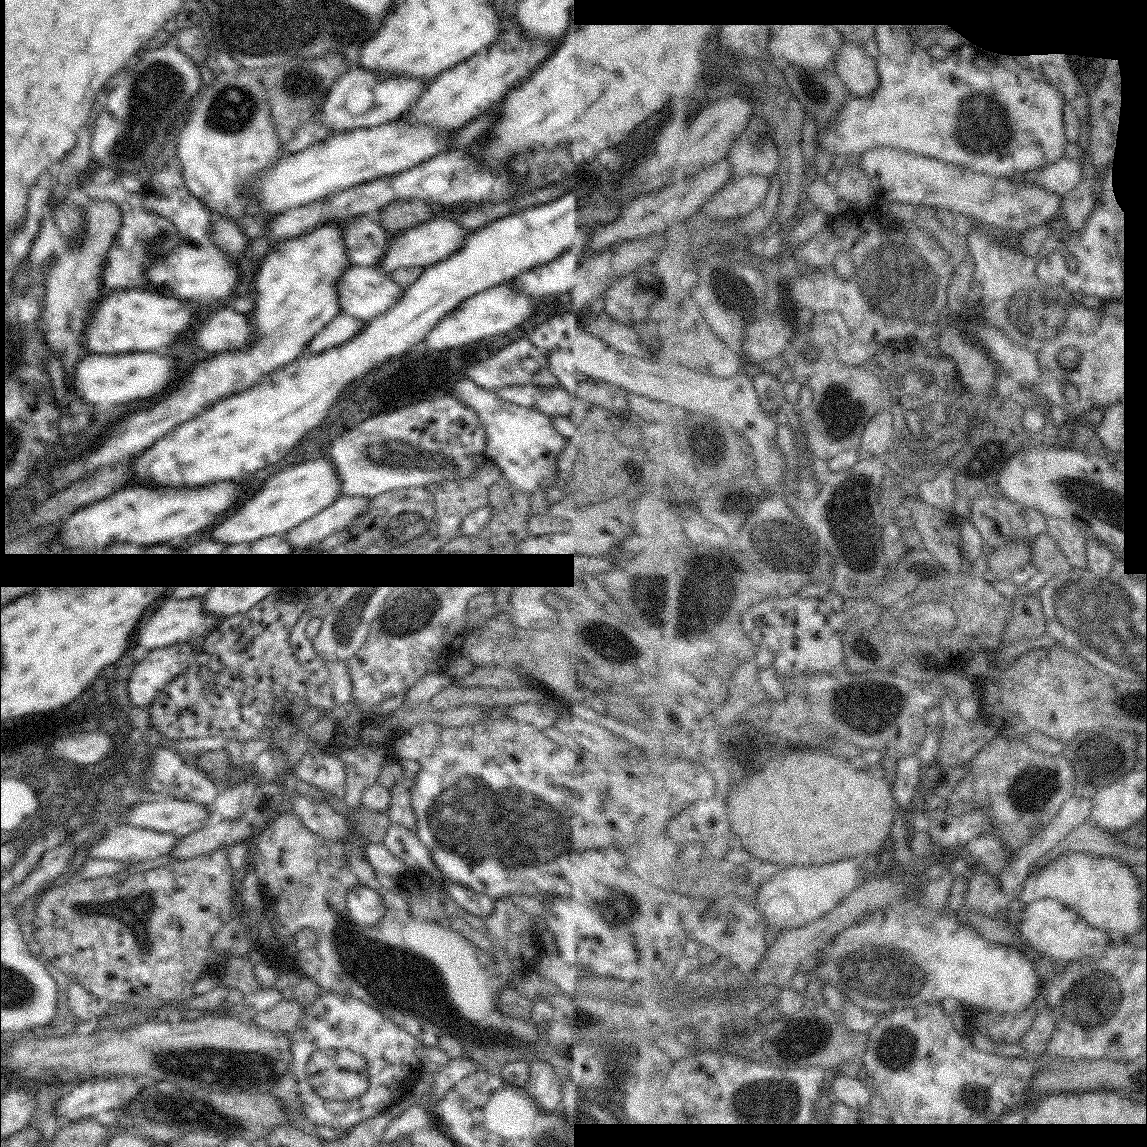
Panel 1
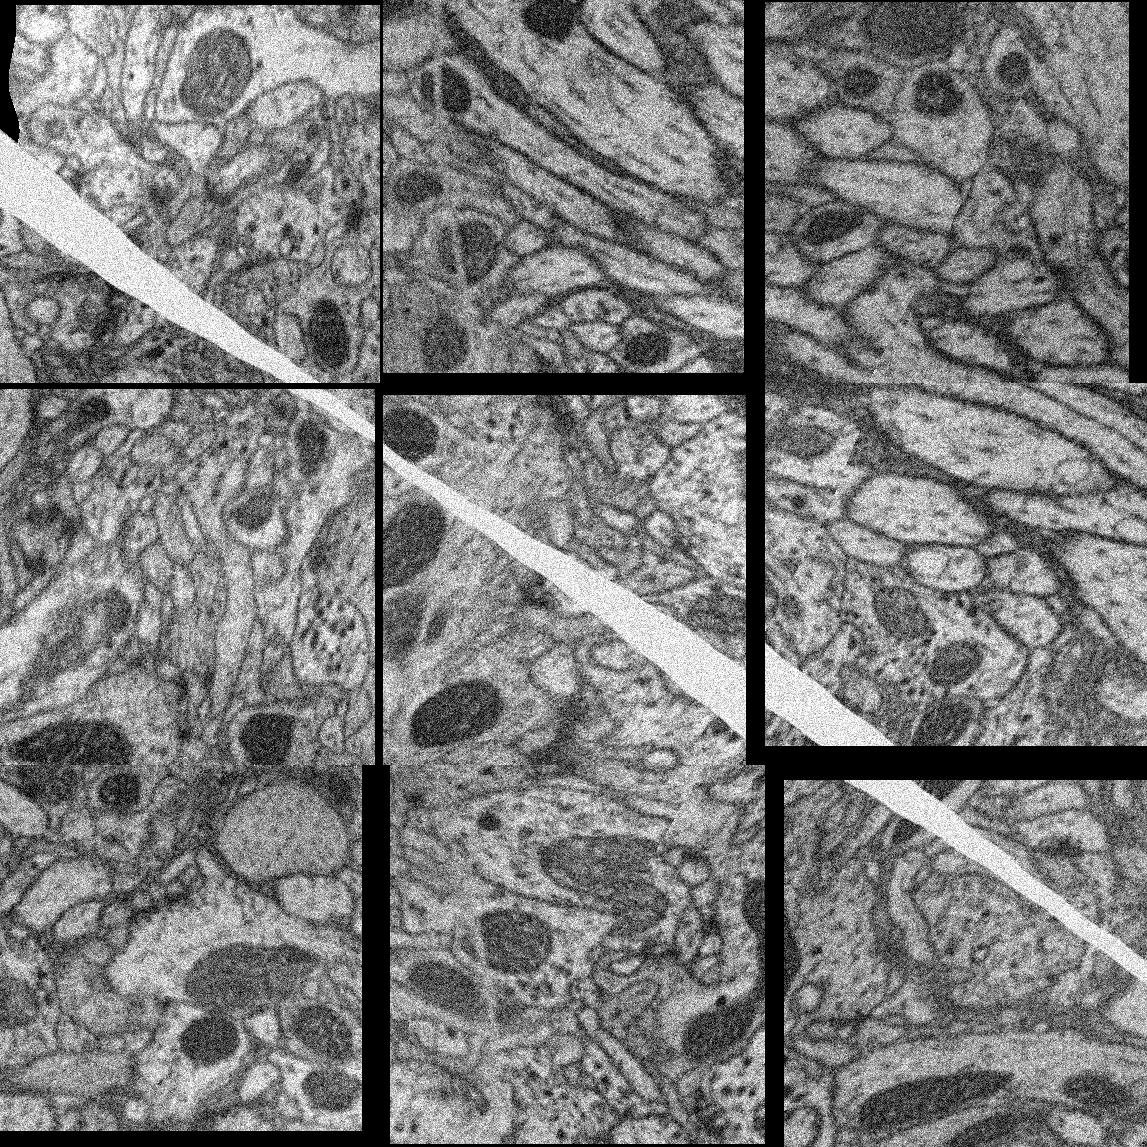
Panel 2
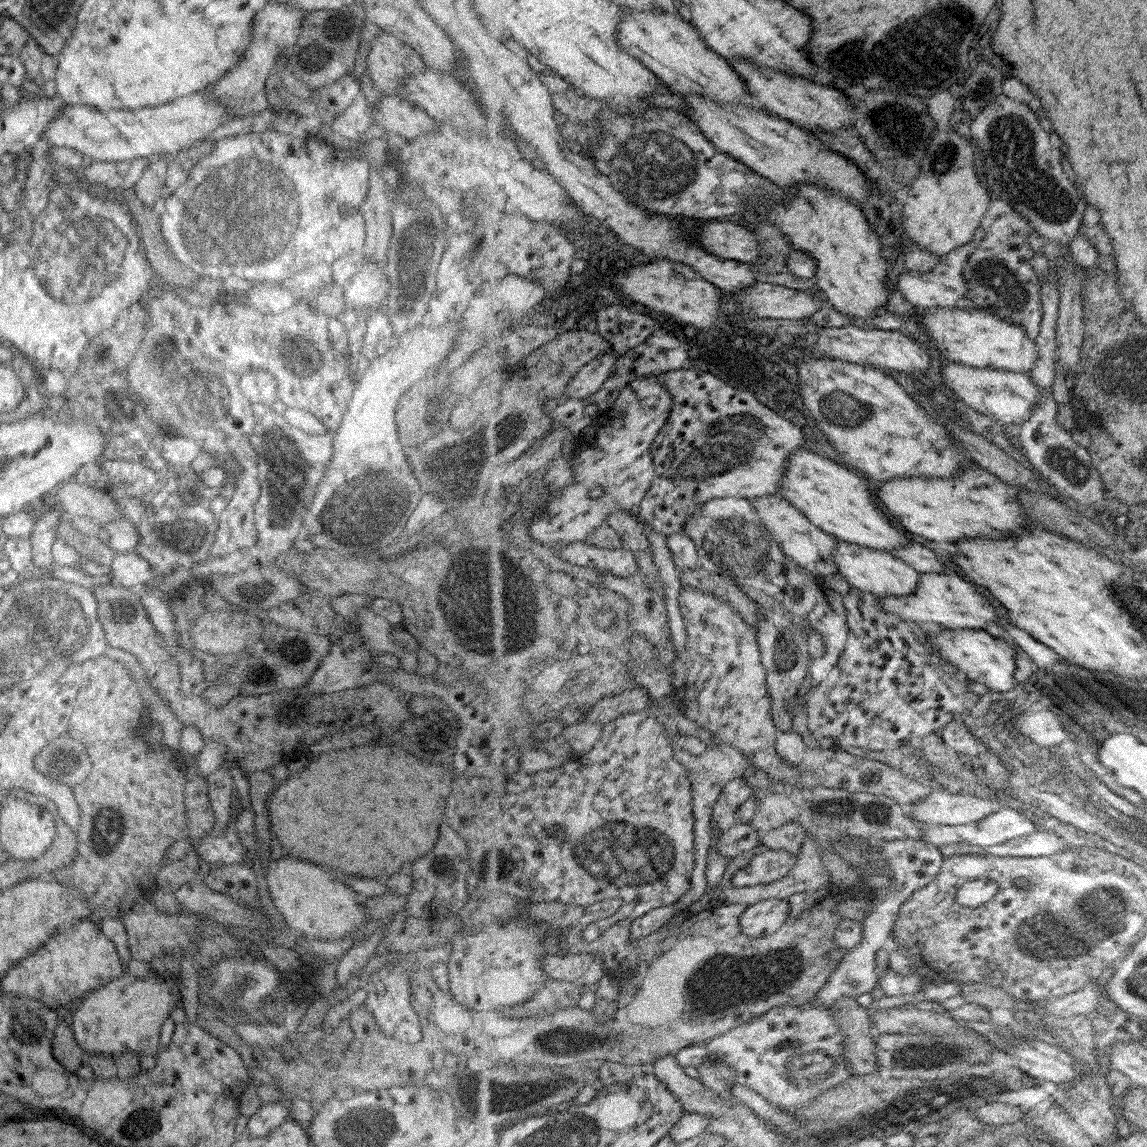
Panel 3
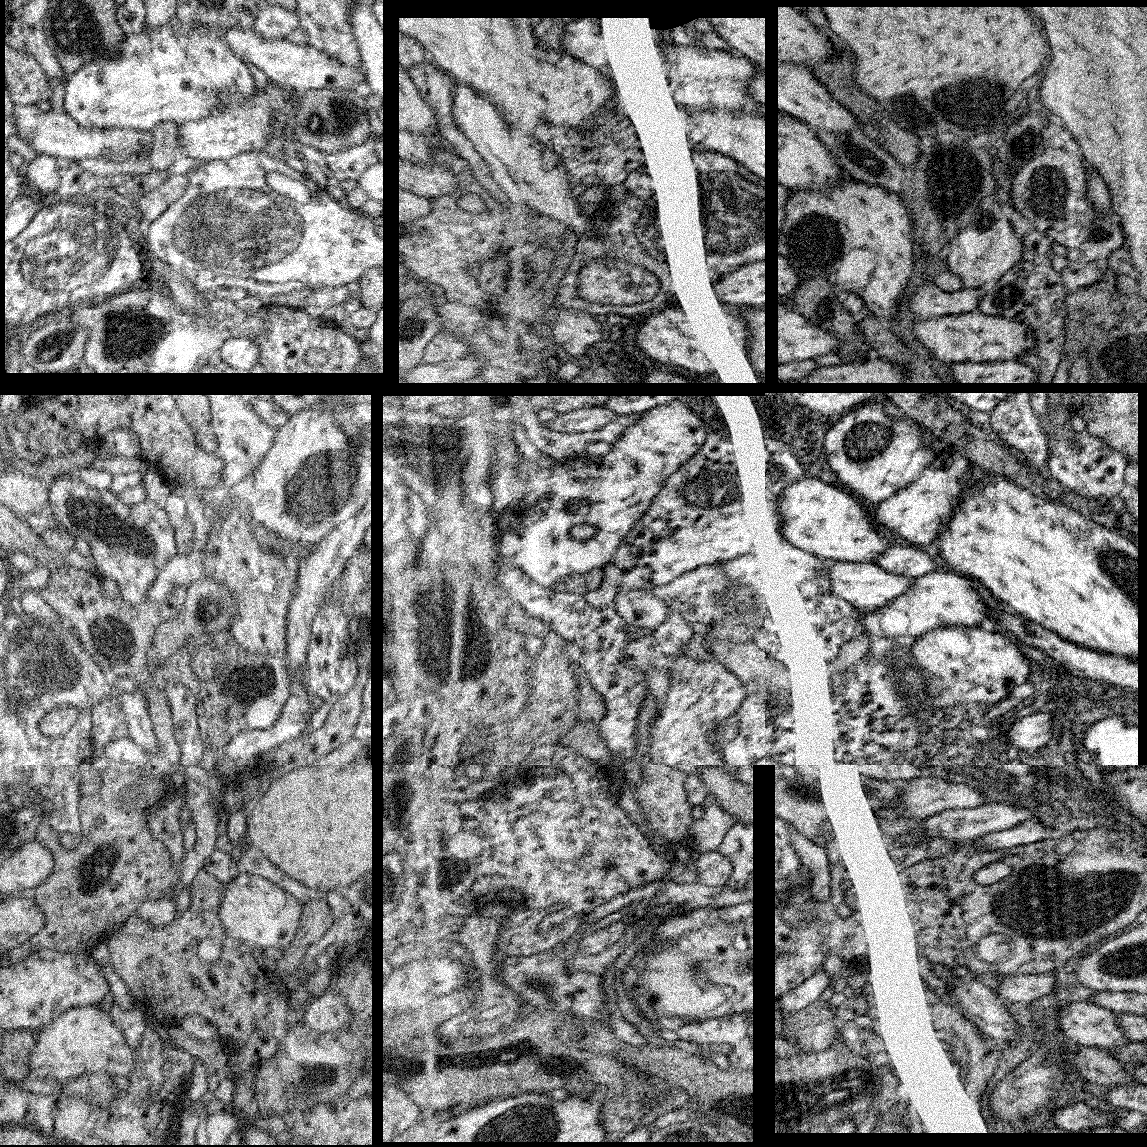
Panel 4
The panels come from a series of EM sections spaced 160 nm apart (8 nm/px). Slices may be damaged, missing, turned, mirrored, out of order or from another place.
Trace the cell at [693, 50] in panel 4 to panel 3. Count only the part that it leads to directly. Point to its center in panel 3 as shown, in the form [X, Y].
[670, 48]

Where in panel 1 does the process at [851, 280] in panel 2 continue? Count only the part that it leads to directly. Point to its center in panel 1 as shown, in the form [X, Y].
[366, 292]

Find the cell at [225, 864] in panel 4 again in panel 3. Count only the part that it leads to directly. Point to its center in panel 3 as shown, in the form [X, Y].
[224, 849]

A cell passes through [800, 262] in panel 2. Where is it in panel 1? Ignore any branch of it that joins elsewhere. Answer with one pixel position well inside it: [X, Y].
[420, 247]

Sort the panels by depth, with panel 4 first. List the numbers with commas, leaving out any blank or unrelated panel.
4, 3, 1, 2

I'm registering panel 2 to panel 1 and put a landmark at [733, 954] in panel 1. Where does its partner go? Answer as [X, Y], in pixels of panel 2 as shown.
[400, 963]

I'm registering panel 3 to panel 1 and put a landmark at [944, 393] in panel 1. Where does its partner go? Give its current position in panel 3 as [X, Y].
[179, 340]

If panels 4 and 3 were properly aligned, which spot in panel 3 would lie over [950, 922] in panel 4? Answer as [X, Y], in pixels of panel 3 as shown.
[944, 944]

